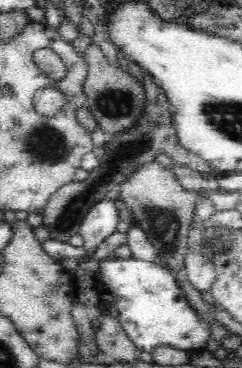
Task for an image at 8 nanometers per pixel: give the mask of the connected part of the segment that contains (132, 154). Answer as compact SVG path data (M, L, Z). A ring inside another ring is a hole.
M128 60L128 63L125 63L123 68L129 70L131 74L135 74L145 86L145 100L147 100L147 103L145 103L145 115L133 129L129 129L125 133L117 133L111 141L106 143L104 149L98 153L100 157L99 165L88 173L87 178L82 182L73 181L71 184L59 189L54 195L51 195L41 214L41 223L43 223L43 227L47 228L49 239L61 243L70 242L75 235L80 233L81 223L83 217L87 215L87 211L96 202L105 200L105 195L117 188L117 183L121 185L125 178L129 177L129 173L133 173L133 170L138 168L139 164L154 161L159 152L167 152L167 156L171 156L173 161L199 171L203 175L213 177L220 175L220 171L213 168L213 165L209 164L207 160L203 159L199 154L185 149L179 143L173 127L173 118L171 118L171 115L173 115L171 103L168 102L164 91L153 82L151 75L146 75L144 70L141 70L133 61Z

